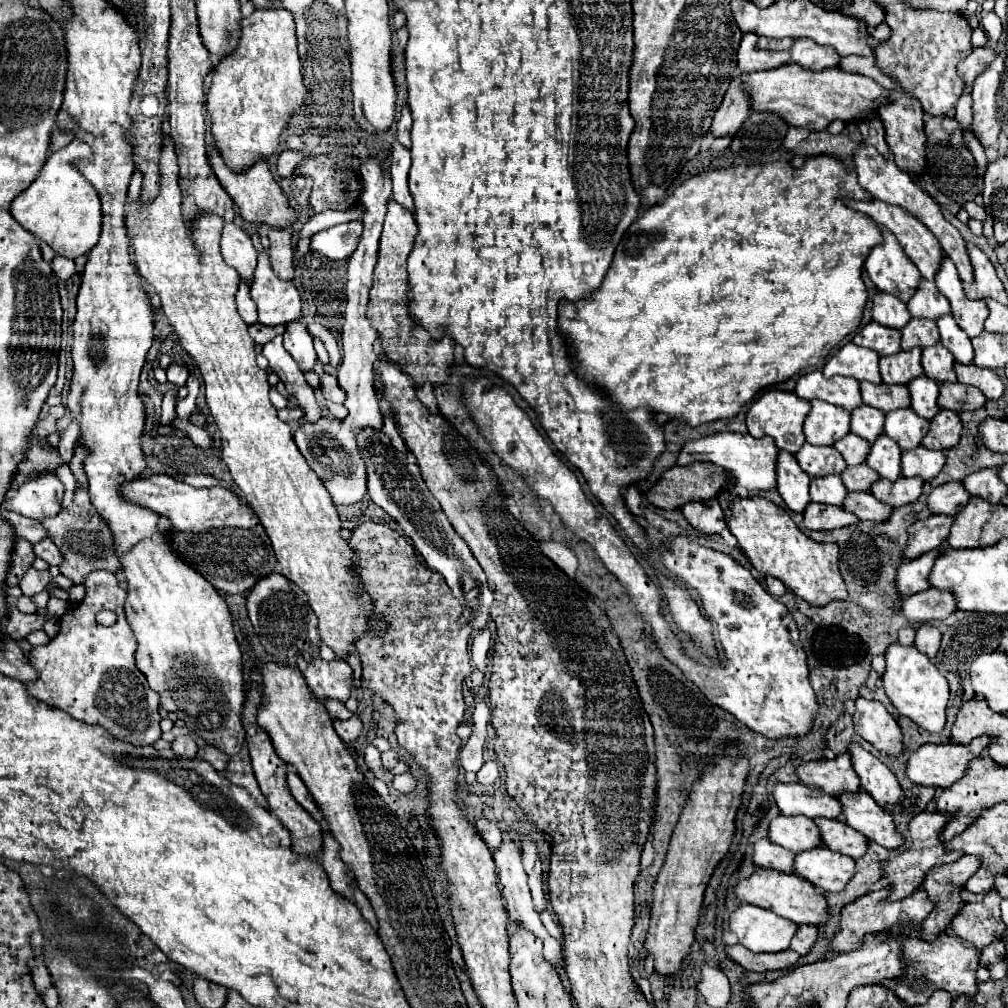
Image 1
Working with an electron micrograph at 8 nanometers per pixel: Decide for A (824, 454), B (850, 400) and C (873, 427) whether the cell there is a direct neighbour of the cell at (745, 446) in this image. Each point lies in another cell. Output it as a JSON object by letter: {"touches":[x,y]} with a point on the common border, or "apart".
{"A":"apart","B":"apart","C":"apart"}

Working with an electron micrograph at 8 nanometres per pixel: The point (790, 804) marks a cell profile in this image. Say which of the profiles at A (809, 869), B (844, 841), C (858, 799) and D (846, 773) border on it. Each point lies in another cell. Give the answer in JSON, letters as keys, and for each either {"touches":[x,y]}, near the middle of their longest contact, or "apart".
{"A":"apart","B":{"touches":[828,818]},"C":{"touches":[841,808]},"D":{"touches":[818,789]}}

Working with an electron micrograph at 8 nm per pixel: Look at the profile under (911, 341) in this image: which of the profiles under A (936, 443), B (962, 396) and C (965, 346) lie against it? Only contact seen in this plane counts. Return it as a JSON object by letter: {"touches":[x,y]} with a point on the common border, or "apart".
{"A":"apart","B":"apart","C":{"touches":[938,331]}}

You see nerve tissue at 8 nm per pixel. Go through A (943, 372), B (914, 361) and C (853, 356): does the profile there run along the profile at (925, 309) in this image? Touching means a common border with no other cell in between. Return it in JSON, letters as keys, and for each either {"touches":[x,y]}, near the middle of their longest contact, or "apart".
{"A":"apart","B":"apart","C":"apart"}

